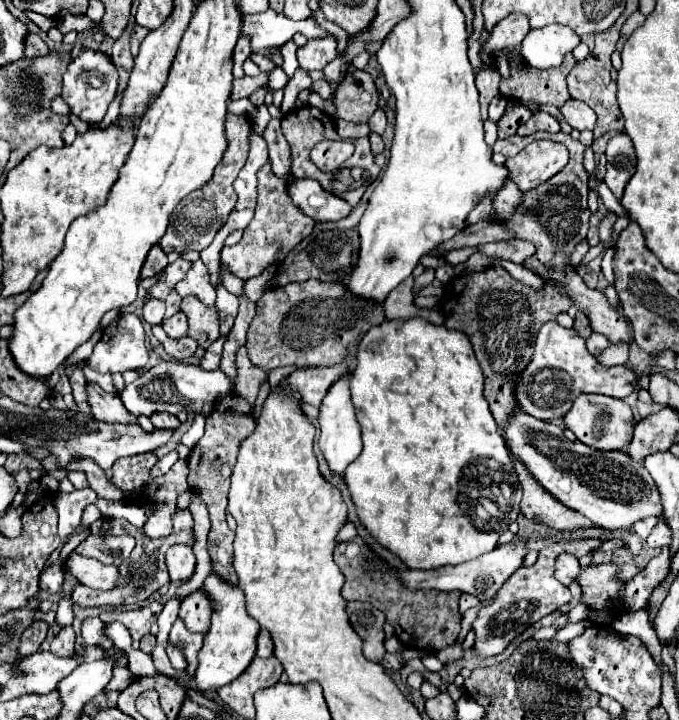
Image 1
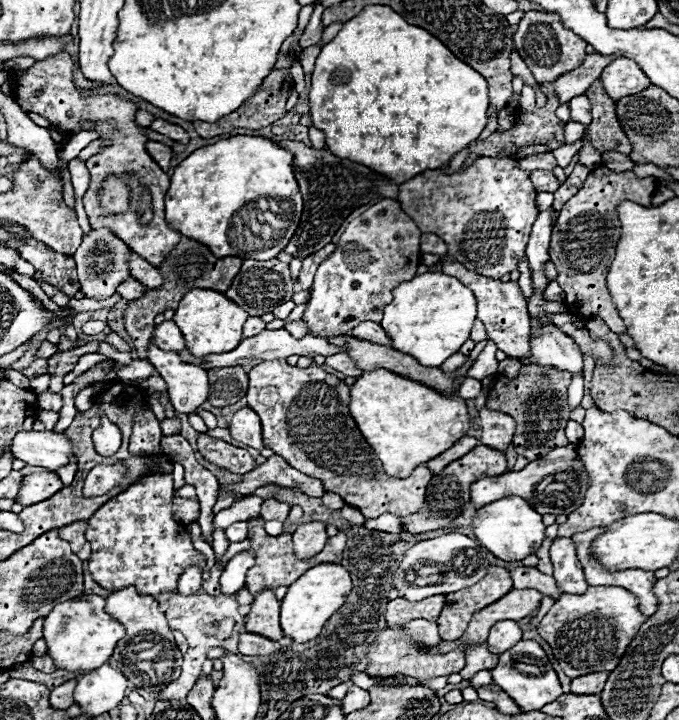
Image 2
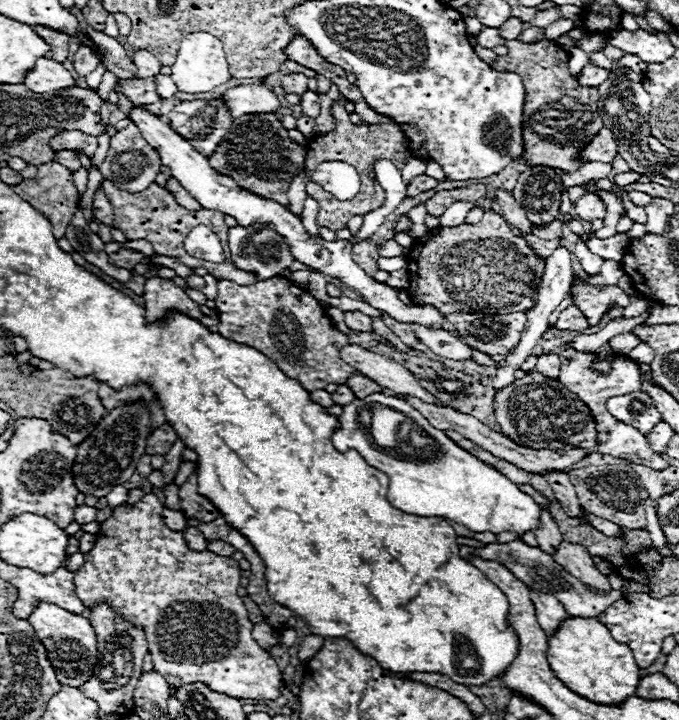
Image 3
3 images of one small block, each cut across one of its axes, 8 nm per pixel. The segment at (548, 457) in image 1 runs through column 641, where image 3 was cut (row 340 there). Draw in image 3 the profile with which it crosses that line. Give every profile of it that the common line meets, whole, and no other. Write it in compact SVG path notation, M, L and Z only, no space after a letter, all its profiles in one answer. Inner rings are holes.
M454 312L446 320L458 328L464 344L488 356L506 356L520 342L526 323L526 313L462 314Z

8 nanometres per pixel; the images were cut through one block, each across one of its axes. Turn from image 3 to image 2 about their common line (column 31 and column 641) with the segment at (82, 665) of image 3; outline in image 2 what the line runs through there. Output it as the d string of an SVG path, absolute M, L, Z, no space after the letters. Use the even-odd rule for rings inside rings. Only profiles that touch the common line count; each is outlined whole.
M590 586L580 596L578 594L562 594L554 602L550 612L544 616L538 632L550 644L552 654L558 660L558 664L562 666L564 674L568 678L574 678L574 676L584 676L584 674L602 672L602 670L612 672L614 666L624 656L624 650L628 648L628 642L636 636L636 632L638 632L638 628L642 626L644 620L646 620L646 616L642 616L638 612L638 602L628 590L624 590L620 586Z

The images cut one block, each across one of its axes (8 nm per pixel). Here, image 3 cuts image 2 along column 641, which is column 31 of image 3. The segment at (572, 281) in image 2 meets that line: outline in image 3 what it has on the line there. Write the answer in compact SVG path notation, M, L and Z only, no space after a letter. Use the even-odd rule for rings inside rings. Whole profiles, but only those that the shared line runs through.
M46 162L46 164L38 166L38 172L36 172L34 178L26 178L26 180L22 180L20 184L10 186L10 188L14 188L14 192L18 192L18 196L22 196L26 202L30 202L36 210L40 210L40 212L52 222L52 232L54 232L54 236L56 236L58 240L64 238L64 232L66 232L72 216L76 214L76 206L78 206L78 190L76 190L76 186L74 186L72 172L70 172L68 168L64 168L64 166L58 164L58 162Z

